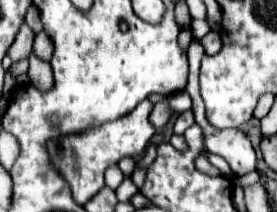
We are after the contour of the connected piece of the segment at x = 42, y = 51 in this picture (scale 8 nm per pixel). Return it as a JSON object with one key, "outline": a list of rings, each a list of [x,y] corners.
{"outline":[[[39,32],[35,36],[35,44],[33,44],[33,52],[43,58],[43,60],[49,60],[51,54],[53,54],[53,46],[51,46],[51,38],[47,38],[47,34]]]}

